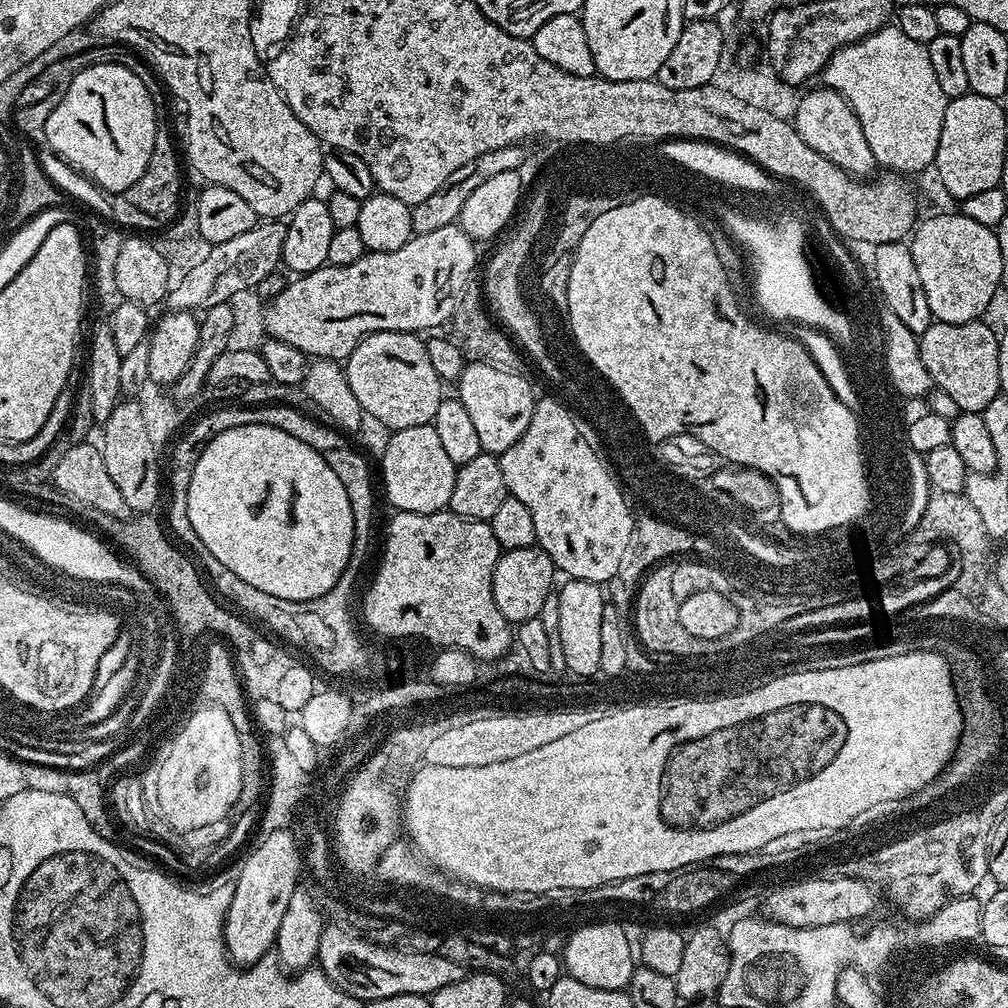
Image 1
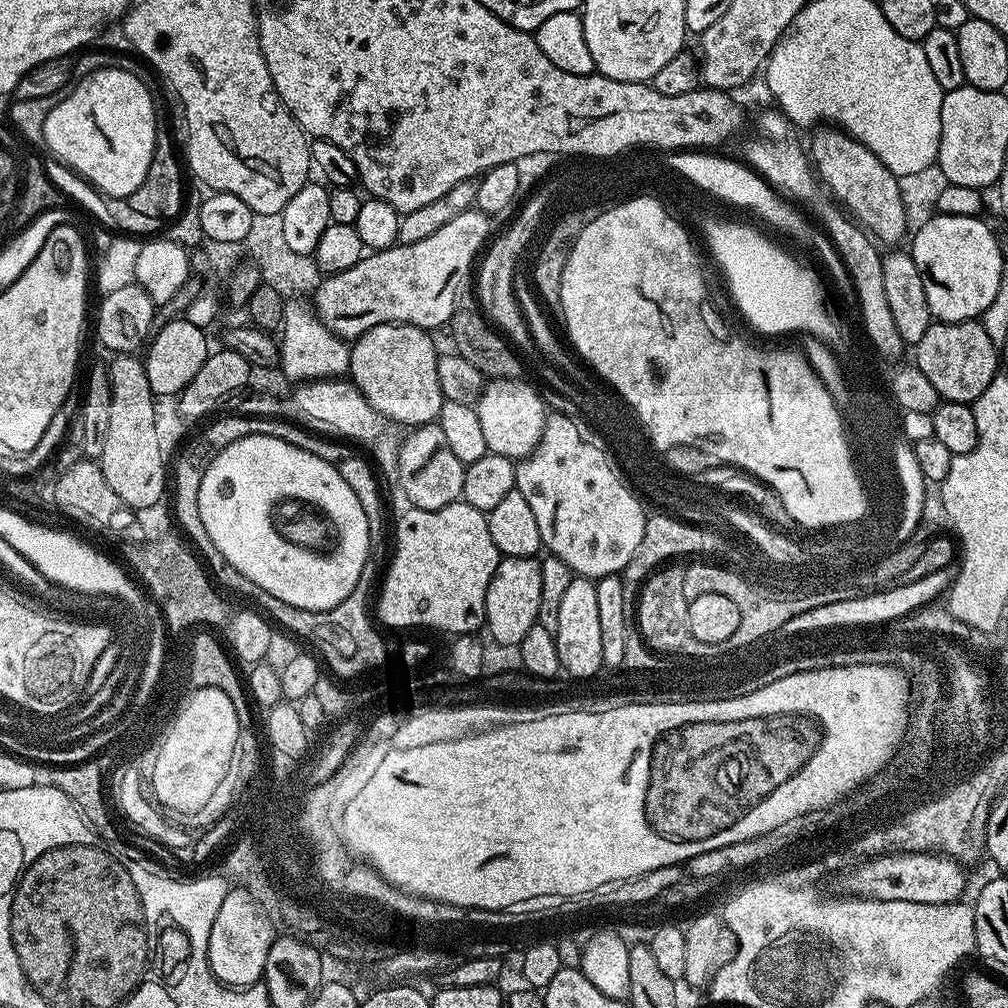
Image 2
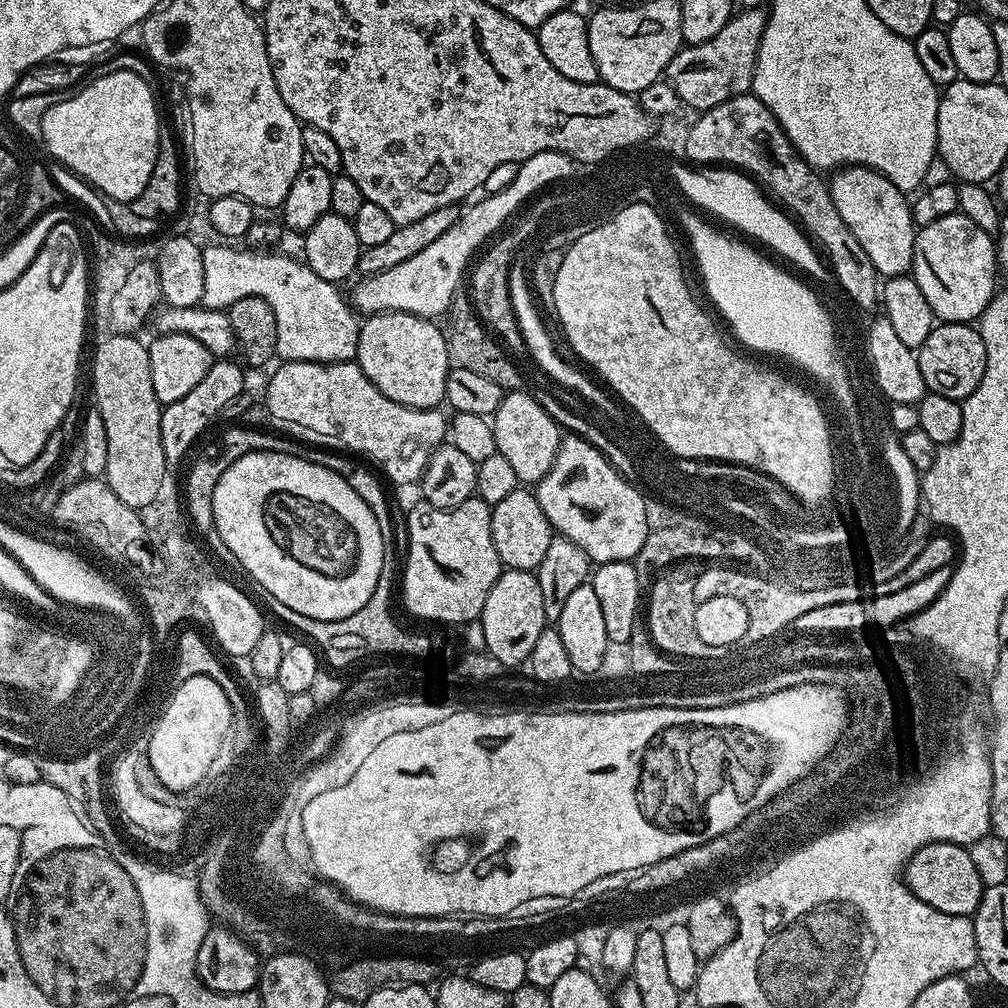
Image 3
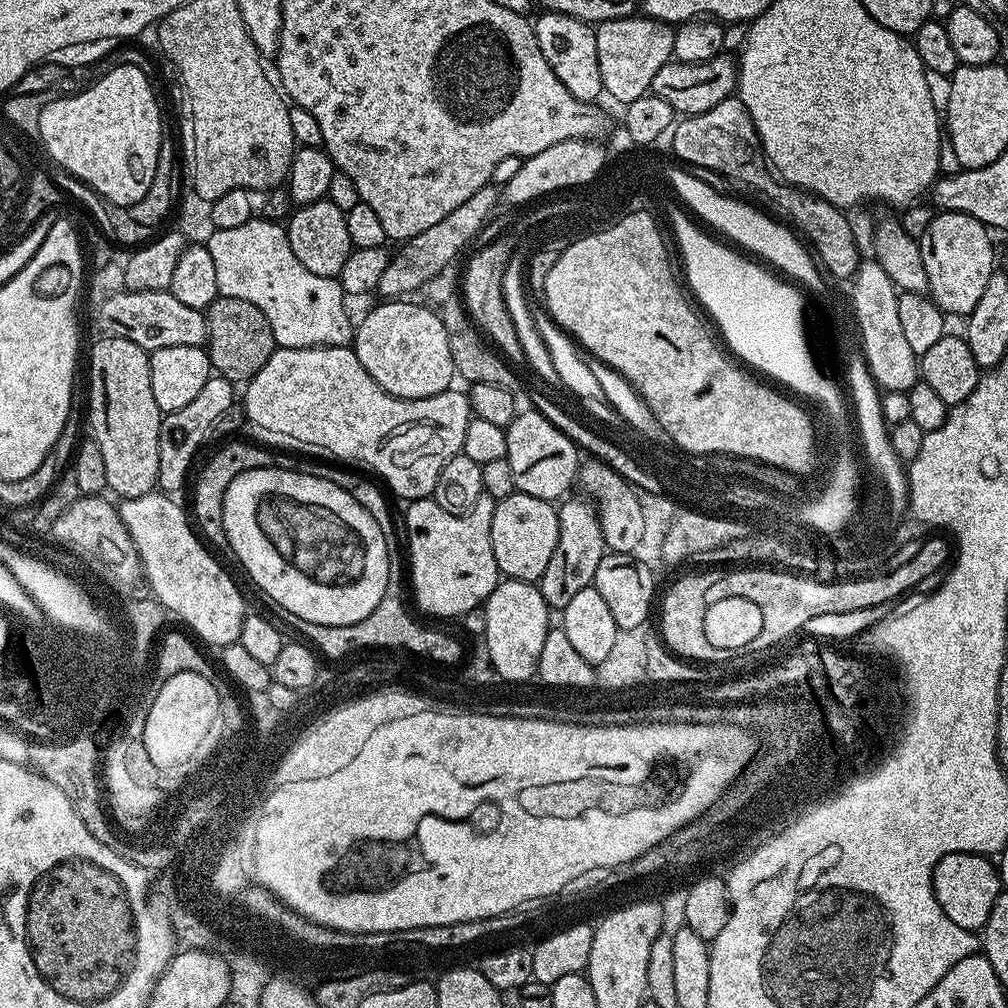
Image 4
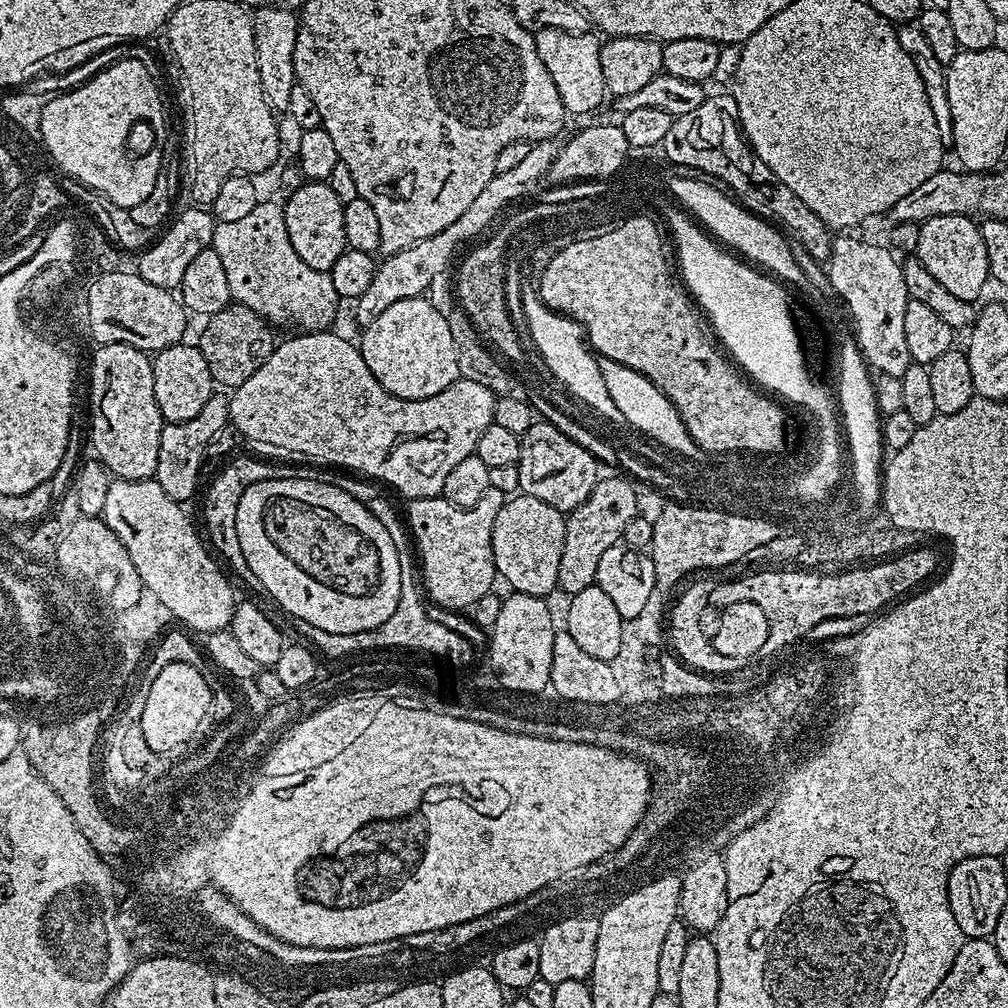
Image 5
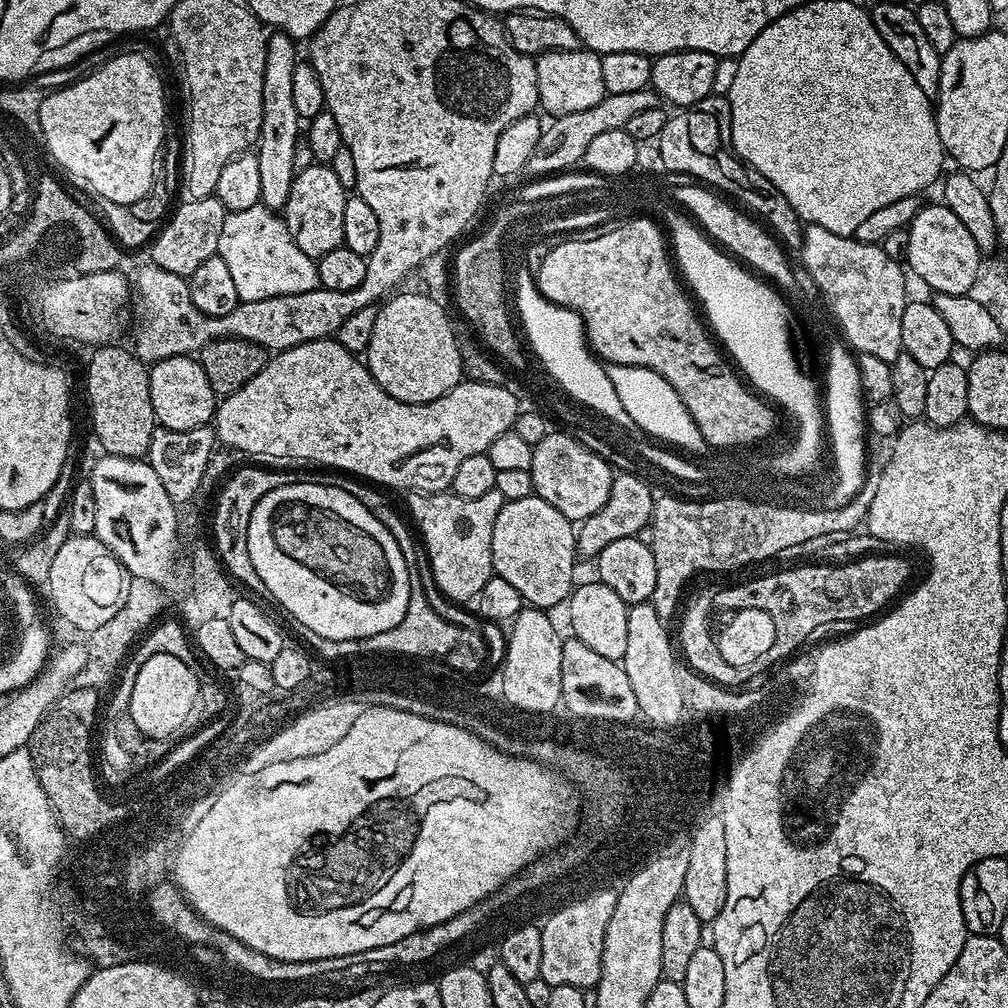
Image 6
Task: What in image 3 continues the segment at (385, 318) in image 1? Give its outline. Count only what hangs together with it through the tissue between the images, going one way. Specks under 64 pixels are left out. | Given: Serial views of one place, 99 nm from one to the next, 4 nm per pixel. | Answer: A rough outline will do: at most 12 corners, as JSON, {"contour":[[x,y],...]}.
{"contour":[[534,154],[422,254],[350,292],[360,314],[443,317],[464,267],[524,203],[571,174]]}

